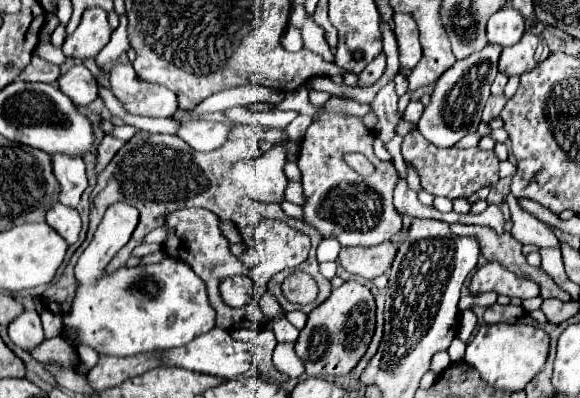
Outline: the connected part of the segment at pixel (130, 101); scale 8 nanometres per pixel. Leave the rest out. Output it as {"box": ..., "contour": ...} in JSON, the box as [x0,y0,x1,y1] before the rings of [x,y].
{"box":[112,64,178,118],"contour":[[[132,64],[112,66],[112,94],[124,104],[128,114],[150,118],[172,118],[178,100],[172,90],[138,78]]]}

